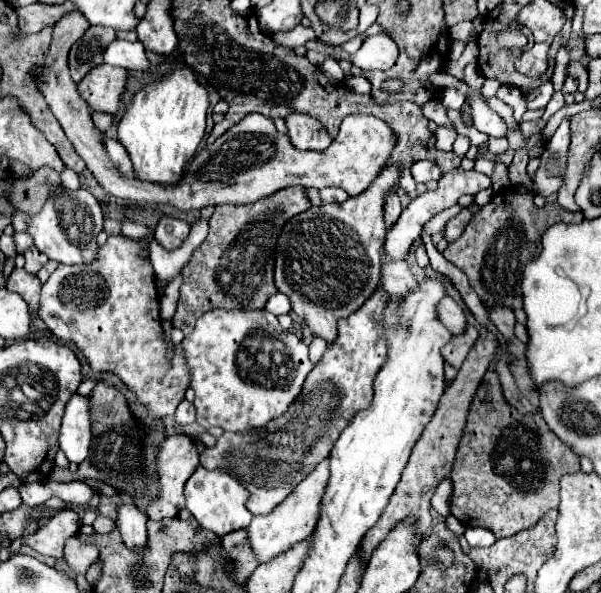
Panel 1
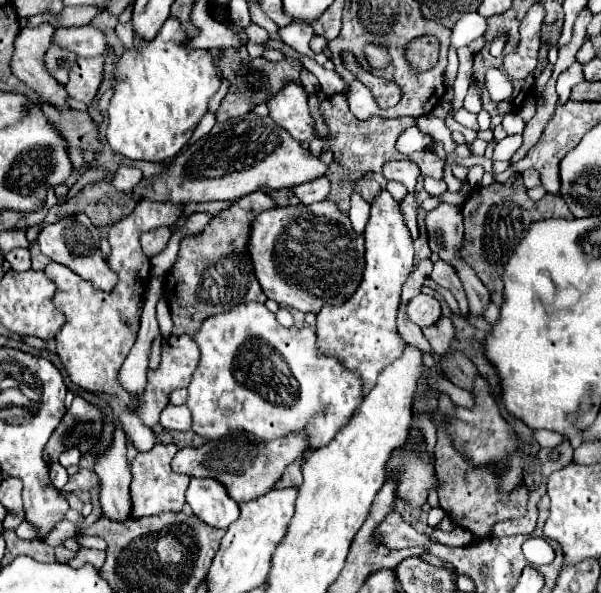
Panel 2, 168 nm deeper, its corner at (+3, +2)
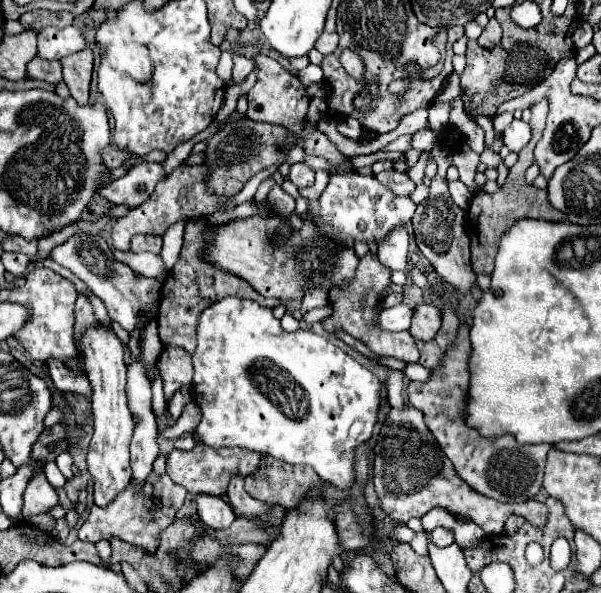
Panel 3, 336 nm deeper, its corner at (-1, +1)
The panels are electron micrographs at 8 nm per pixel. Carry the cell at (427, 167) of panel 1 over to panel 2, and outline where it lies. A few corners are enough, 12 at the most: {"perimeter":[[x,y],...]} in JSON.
{"perimeter":[[388,161],[384,179],[404,183],[412,193],[420,169],[412,161]]}

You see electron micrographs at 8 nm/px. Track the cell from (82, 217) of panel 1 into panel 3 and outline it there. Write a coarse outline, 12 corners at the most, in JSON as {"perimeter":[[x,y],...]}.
{"perimeter":[[74,234],[50,258],[132,332],[160,300],[160,282],[138,280],[106,240]]}

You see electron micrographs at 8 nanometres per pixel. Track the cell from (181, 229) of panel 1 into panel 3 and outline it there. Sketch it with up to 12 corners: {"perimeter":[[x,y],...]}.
{"perimeter":[[134,236],[132,252],[160,254],[162,236]]}

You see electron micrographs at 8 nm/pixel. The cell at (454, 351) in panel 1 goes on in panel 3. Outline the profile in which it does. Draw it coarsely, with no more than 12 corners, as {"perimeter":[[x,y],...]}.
{"perimeter":[[432,304],[416,306],[410,334],[432,340],[440,330],[440,310]]}

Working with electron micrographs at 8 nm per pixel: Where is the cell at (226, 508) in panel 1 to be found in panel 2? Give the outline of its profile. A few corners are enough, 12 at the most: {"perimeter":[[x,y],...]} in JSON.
{"perimeter":[[190,479],[186,503],[212,527],[228,527],[238,503],[212,479]]}

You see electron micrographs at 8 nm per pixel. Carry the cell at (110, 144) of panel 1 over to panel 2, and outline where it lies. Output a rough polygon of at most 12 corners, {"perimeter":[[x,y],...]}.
{"perimeter":[[118,167],[112,185],[122,193],[142,181],[136,167]]}

